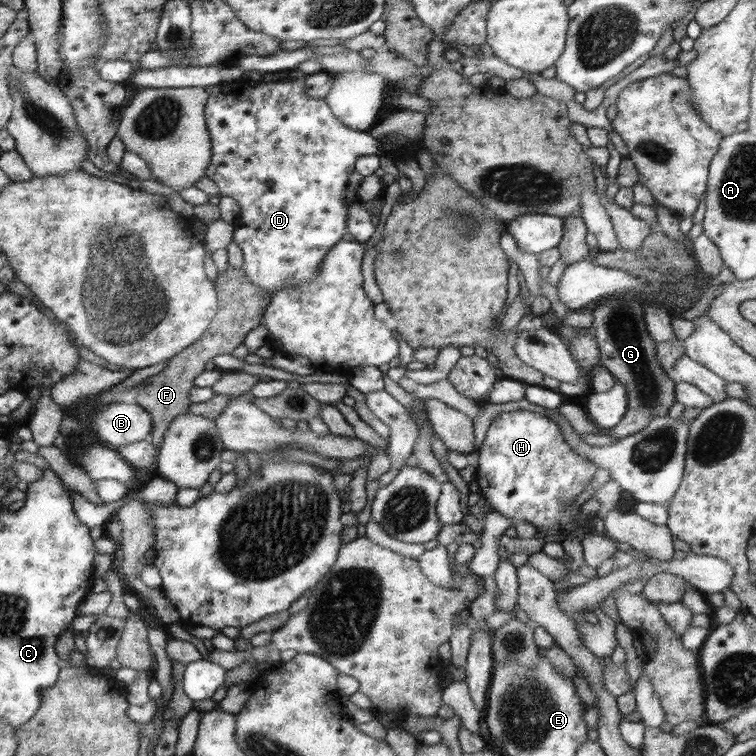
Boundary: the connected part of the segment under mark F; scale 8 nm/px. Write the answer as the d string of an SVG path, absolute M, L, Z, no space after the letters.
M228 264L226 270L217 272L215 282L220 309L217 310L205 333L187 349L171 357L161 372L141 382L140 388L131 398L131 401L148 411L152 418L152 432L148 434L147 439L154 446L156 454L164 432L171 425L172 420L188 410L189 391L194 387L195 377L210 366L213 356L230 354L237 345L243 343L248 332L261 322L264 309L269 304L271 294L253 284L242 268Z

